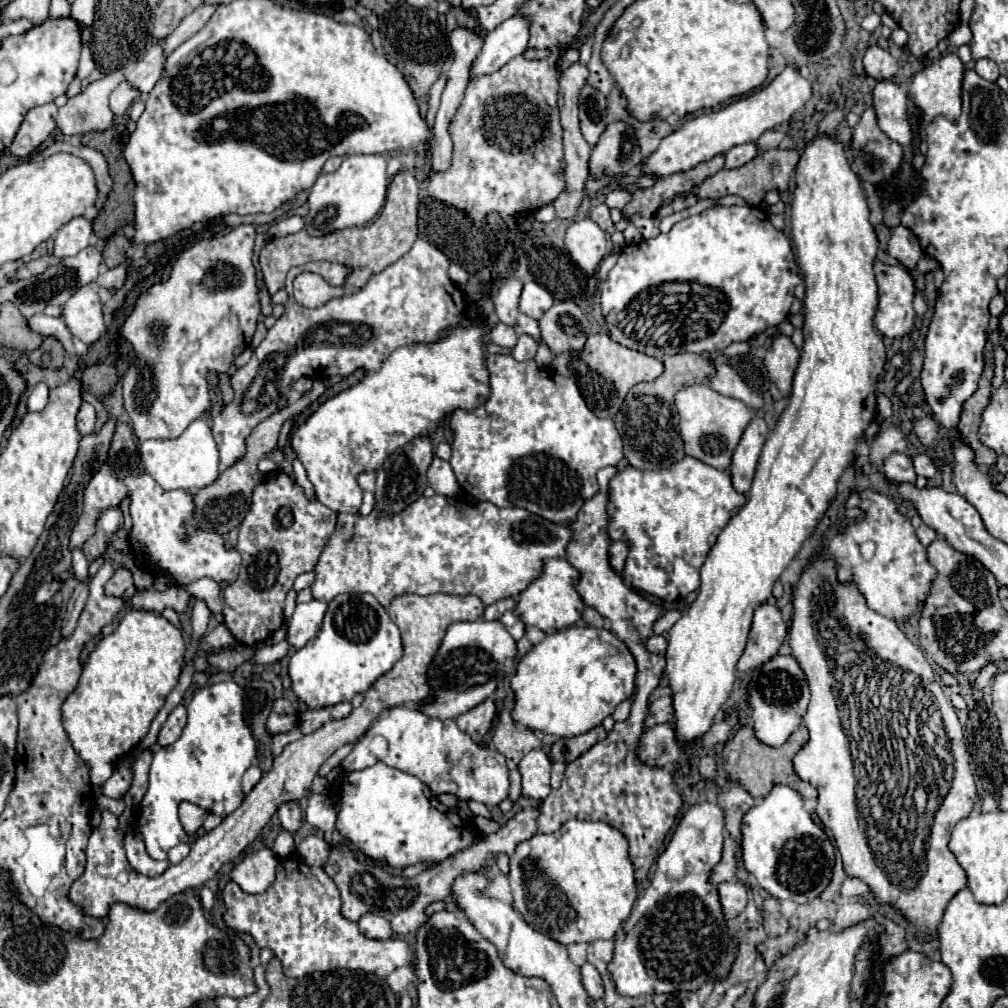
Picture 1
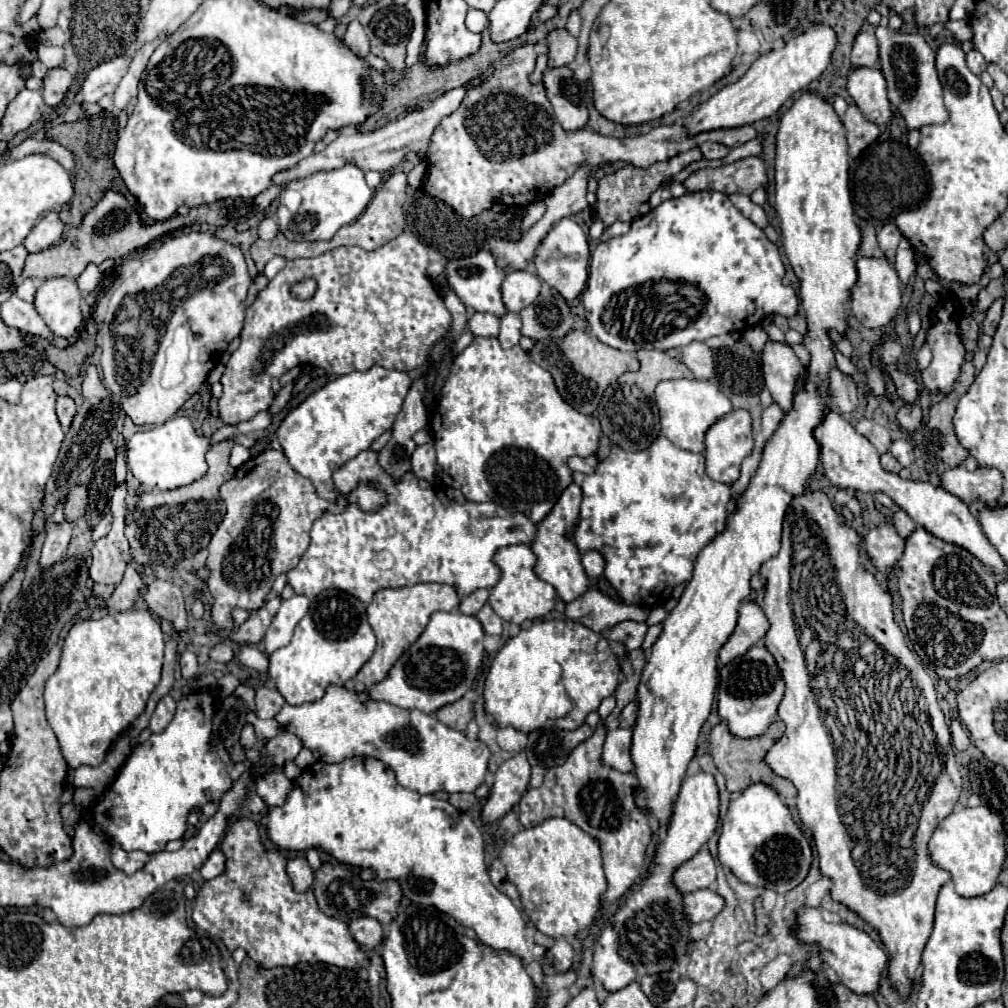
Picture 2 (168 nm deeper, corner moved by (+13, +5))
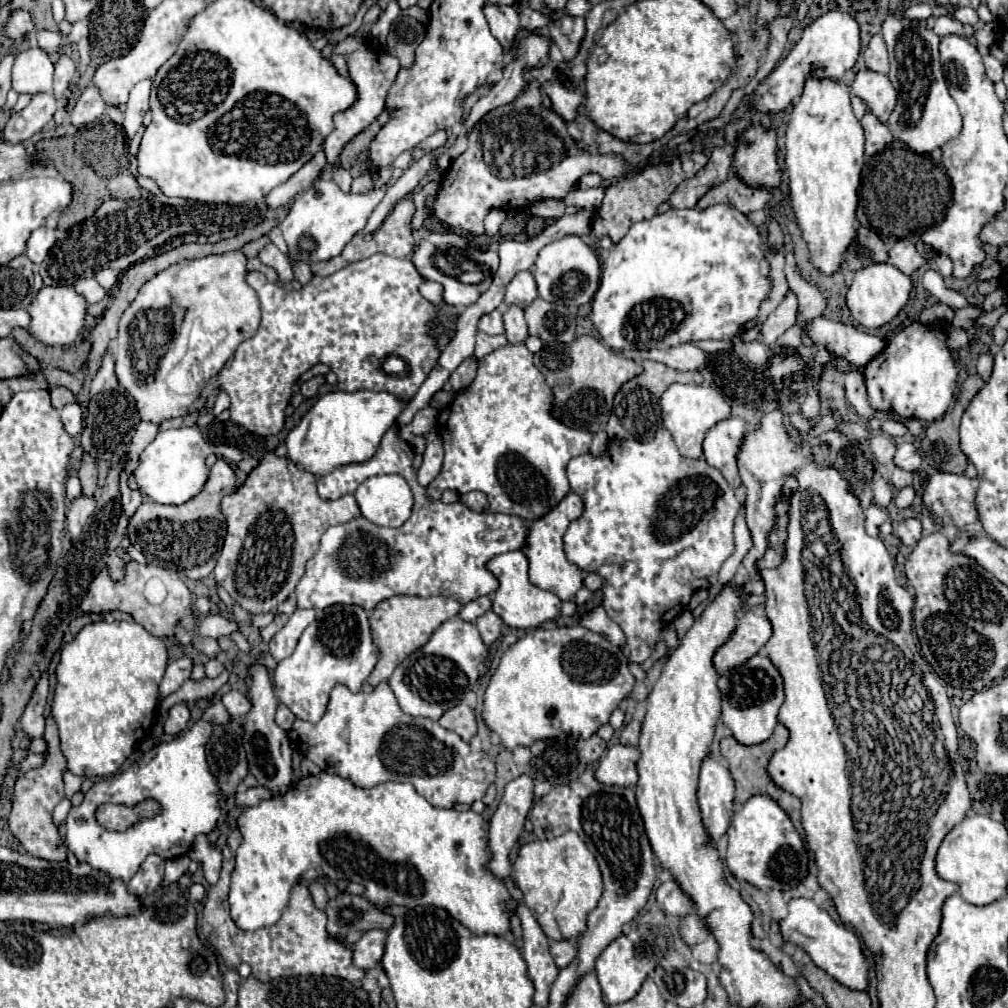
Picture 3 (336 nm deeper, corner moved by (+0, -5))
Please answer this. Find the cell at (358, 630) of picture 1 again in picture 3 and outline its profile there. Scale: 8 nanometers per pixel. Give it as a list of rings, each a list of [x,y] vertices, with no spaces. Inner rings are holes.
[[[331,605],[317,611],[317,619],[303,631],[295,653],[277,663],[273,675],[275,693],[297,719],[317,723],[325,713],[331,689],[341,683],[351,691],[361,691],[363,681],[377,665],[377,657],[365,609],[357,605]]]

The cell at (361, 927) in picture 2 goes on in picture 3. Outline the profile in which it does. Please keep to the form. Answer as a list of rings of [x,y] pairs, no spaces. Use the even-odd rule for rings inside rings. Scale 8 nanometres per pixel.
[[[371,929],[369,933],[363,933],[363,937],[353,945],[353,965],[363,971],[373,969],[381,961],[385,937],[387,933],[381,929]]]

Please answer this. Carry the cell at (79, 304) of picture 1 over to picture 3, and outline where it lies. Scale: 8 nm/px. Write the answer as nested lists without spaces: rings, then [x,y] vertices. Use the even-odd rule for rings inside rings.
[[[43,285],[29,305],[29,315],[31,315],[29,333],[43,345],[73,345],[83,331],[85,311],[87,311],[87,303],[81,295],[73,291],[73,287],[45,287]]]

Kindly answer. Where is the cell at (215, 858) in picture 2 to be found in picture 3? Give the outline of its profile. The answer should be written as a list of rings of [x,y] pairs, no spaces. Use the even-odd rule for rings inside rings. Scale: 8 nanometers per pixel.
[[[199,834],[195,837],[195,843],[193,843],[191,851],[189,851],[189,857],[203,865],[205,879],[209,881],[209,885],[215,885],[217,877],[219,877],[219,869],[221,869],[221,851],[215,849],[207,841],[207,835]]]

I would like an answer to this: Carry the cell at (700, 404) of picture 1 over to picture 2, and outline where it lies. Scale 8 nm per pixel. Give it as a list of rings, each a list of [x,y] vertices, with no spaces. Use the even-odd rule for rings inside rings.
[[[676,379],[664,381],[656,387],[658,409],[660,409],[660,425],[662,433],[680,449],[692,453],[704,453],[706,431],[730,413],[734,407],[730,399],[712,383],[712,381],[696,381],[696,379]]]

